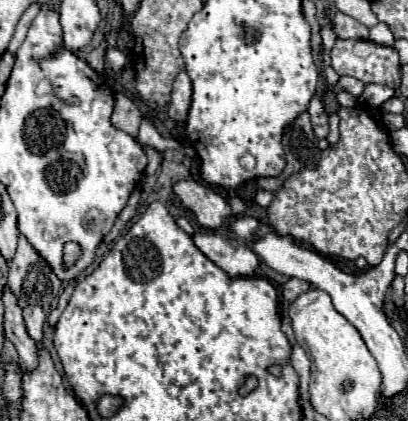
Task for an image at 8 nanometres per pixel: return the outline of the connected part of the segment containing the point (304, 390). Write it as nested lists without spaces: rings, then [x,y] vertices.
[[[296,343],[292,347],[292,357],[290,357],[290,365],[296,369],[296,373],[300,375],[300,401],[304,403],[308,399],[308,381],[310,381],[310,359],[304,353],[304,349]]]

